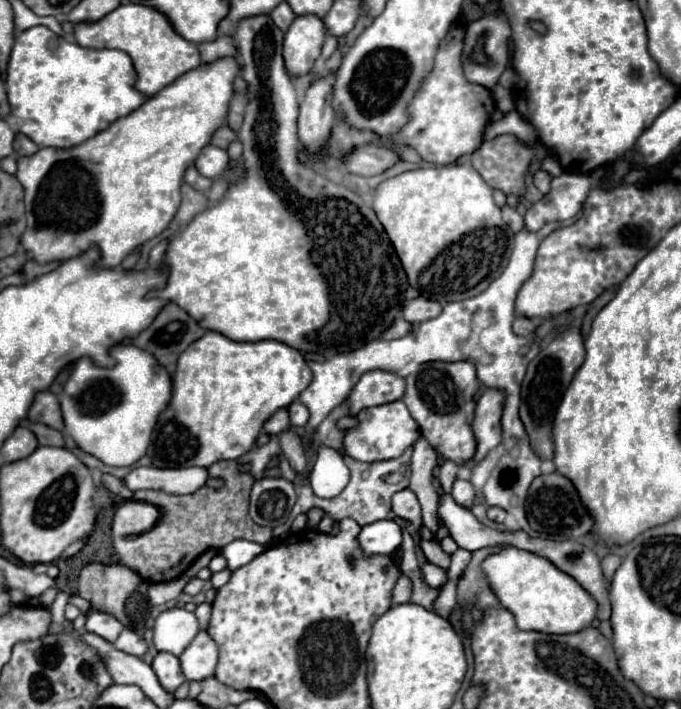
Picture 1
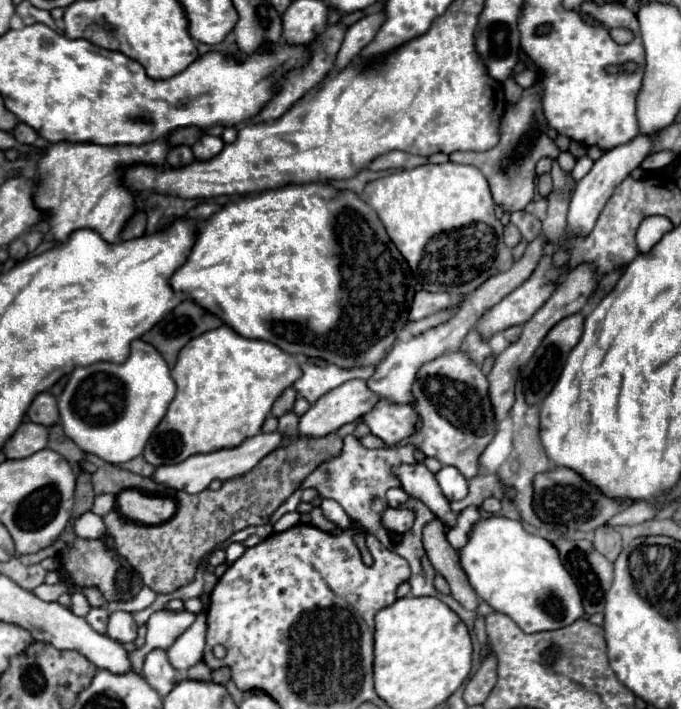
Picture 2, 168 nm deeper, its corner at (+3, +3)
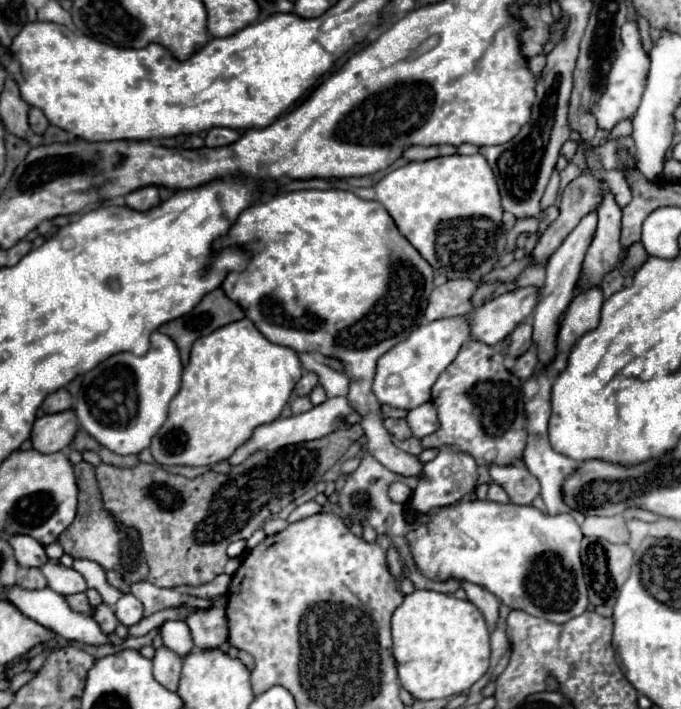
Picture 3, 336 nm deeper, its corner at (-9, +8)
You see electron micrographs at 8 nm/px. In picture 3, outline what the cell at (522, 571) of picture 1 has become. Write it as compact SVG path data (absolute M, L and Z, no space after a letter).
M460 500L438 510L428 512L428 522L410 530L408 548L416 568L432 580L466 580L484 586L510 608L564 624L588 608L588 592L580 562L582 532L570 514L544 514L534 506L498 504L492 500Z

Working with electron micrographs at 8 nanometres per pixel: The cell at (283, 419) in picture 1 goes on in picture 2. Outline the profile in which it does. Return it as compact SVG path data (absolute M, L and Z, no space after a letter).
M288 387L288 389L286 389L286 391L276 399L276 403L274 403L274 407L272 407L272 415L274 415L274 417L282 417L284 413L292 411L294 401L296 401L294 387Z

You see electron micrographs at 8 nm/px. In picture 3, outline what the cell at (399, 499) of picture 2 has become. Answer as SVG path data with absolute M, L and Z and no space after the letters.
M392 482L390 488L388 488L388 496L390 496L392 502L404 504L410 498L410 494L412 494L412 490L406 484L402 484L402 482Z

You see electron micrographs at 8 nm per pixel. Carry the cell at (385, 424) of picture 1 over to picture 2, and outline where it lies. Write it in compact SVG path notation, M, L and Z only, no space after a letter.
M380 399L362 421L370 427L372 435L384 441L386 449L392 449L414 433L418 415L410 405L396 405L394 401Z

